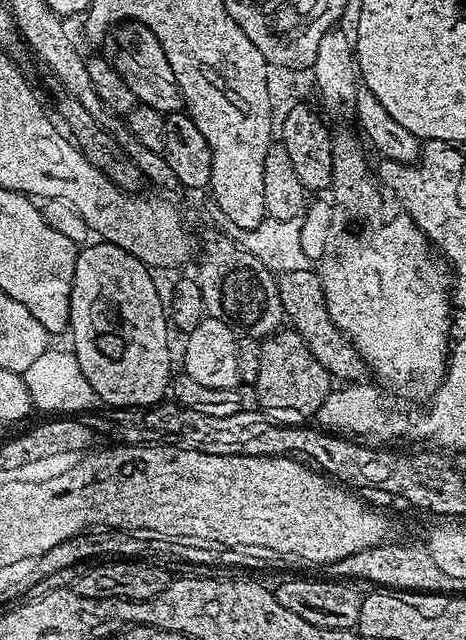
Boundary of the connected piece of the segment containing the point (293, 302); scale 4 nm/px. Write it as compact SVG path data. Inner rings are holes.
M316 269L282 273L277 278L277 287L288 325L296 330L299 336L303 336L307 348L311 348L311 356L315 356L315 360L319 360L319 364L323 364L323 368L327 368L327 372L334 379L342 378L340 381L345 384L360 383L366 377L364 374L367 374L367 367L349 337L331 320L327 312L321 277Z

